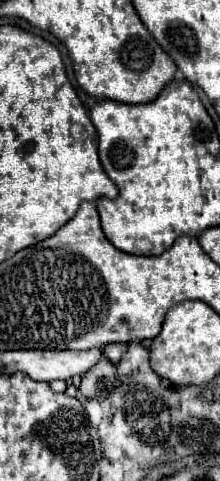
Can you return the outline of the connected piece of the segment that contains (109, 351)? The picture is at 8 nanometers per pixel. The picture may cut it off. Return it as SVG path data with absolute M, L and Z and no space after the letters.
M107 344L101 348L103 350L103 356L109 360L109 362L117 362L123 354L123 350L127 350L125 344Z

